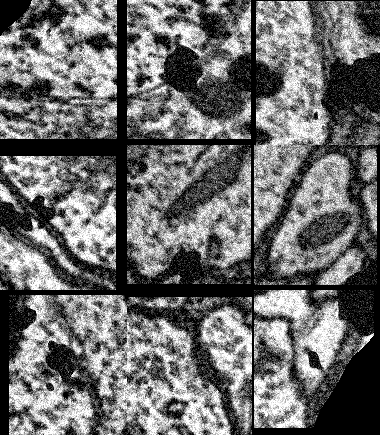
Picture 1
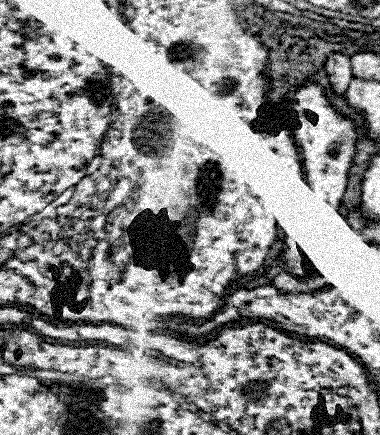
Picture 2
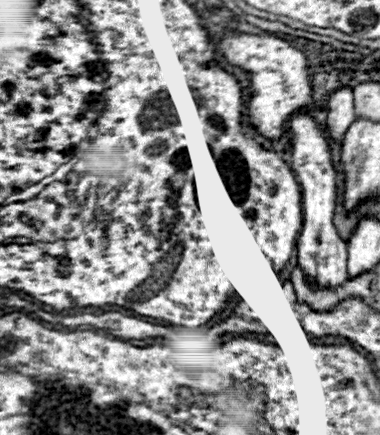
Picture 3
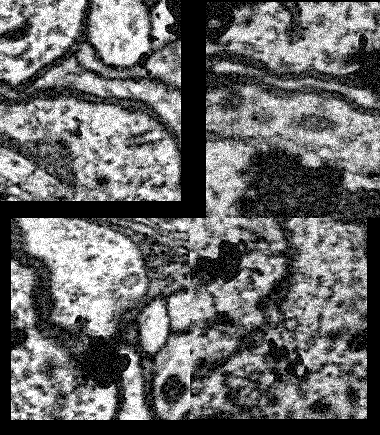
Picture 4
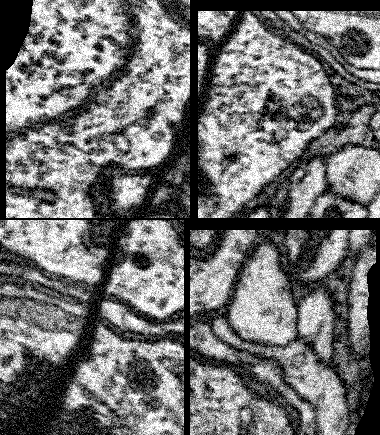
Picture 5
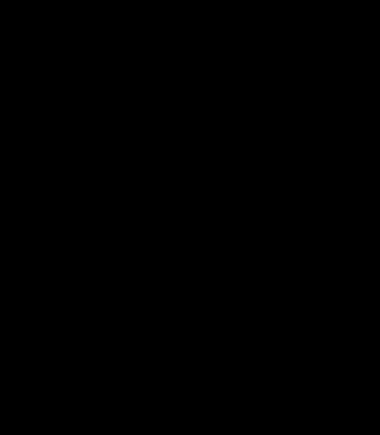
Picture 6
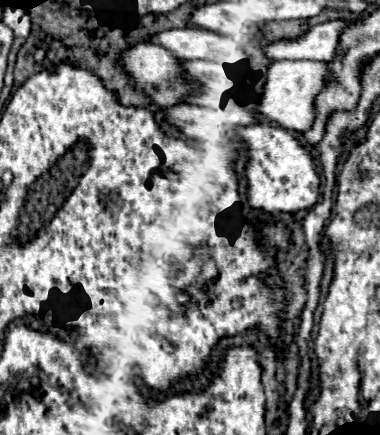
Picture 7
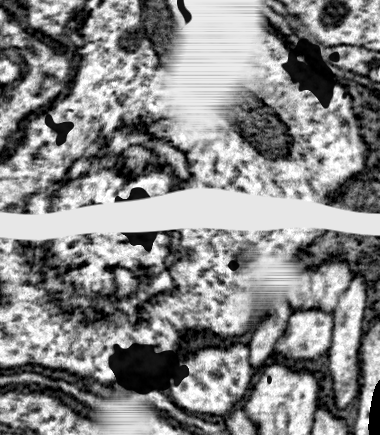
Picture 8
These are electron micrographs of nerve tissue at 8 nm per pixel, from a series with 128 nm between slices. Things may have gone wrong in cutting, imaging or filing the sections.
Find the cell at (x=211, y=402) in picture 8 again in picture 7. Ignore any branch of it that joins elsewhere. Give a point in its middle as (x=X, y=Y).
(x=282, y=176)

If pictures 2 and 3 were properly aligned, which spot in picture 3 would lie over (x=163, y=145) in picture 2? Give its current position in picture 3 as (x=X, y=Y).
(x=165, y=126)

